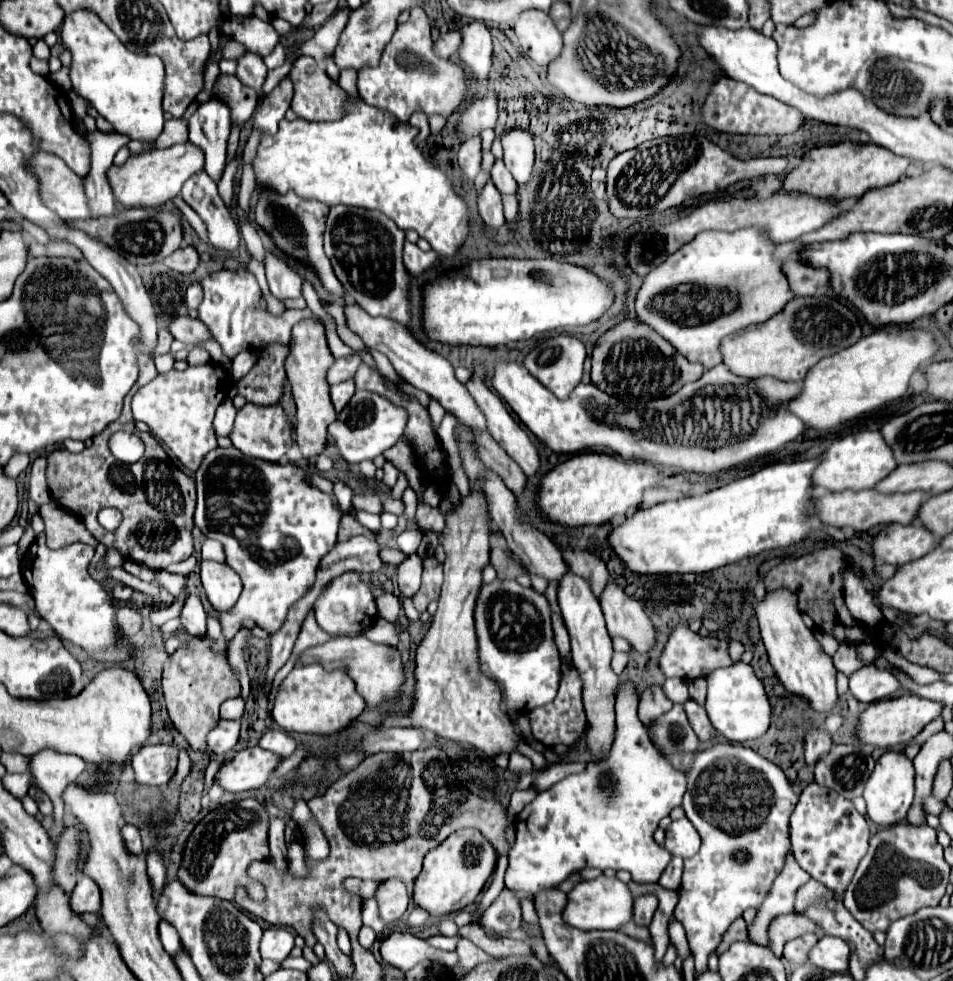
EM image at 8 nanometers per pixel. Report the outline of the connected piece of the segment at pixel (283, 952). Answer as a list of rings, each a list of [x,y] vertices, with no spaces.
[[[266,928],[262,942],[260,942],[260,954],[262,958],[270,958],[274,962],[282,962],[288,958],[288,954],[294,948],[294,934],[284,928]]]

